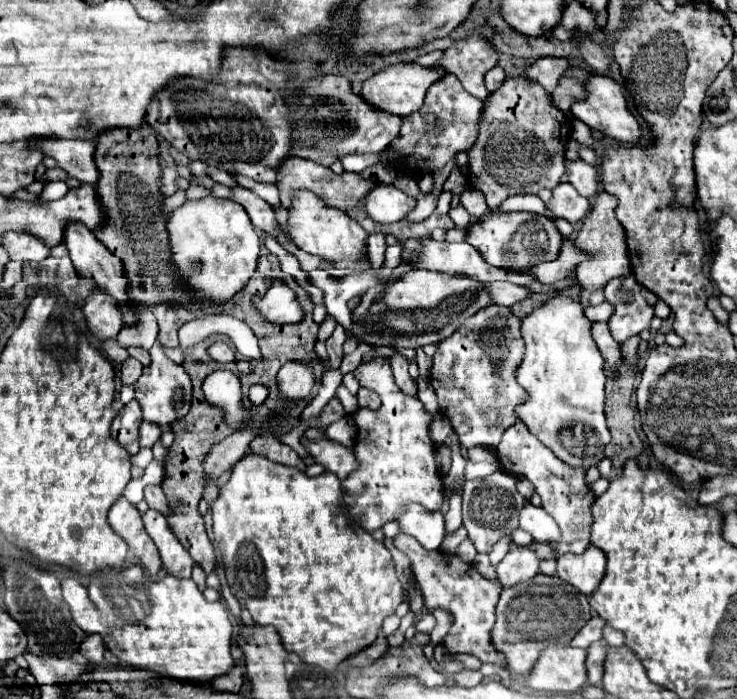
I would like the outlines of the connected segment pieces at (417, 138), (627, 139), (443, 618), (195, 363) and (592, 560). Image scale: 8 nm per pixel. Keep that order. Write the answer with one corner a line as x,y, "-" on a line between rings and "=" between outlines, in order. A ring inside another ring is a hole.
451,73
445,75
427,93
423,109
417,111
415,115
403,117
401,131
395,137
395,143
391,143
391,149
401,153
399,155
399,167
407,173
417,173
417,171
435,173
435,171
443,169
445,163
449,159
453,159
457,153
469,151
475,145
475,139
479,133
481,109
483,109
481,99
475,99
473,95
469,95
463,89
463,85
459,83
459,79
455,79
455,75
451,75
-
427,113
433,113
441,121
439,135
423,135
423,115
427,115
=
591,73
585,81
585,99
573,101
571,113
577,119
581,119
583,123
587,123
591,129
601,131
623,145
635,145
637,143
637,121
631,115
631,111
627,109
627,101
621,93
623,93
621,85
617,85
611,77
=
441,608
435,609
432,614
436,617
437,623
430,633
430,638
433,644
438,645
443,643
445,636
450,630
451,623
453,624
453,619
447,611
=
211,335
207,337
205,341
201,341
199,345
193,345
187,349
187,361
183,361
183,367
189,371
191,375
191,381
193,381
193,405
191,405
191,411
175,423
173,431
175,431
175,443
169,447
169,453
167,453
167,461
165,461
165,479
163,479
163,491
165,491
165,497
169,501
169,507
171,507
171,513
167,515
167,523
171,527
171,531
177,535
177,539
187,547
187,551
193,555
193,557
203,557
203,547
209,545
209,551
211,551
211,557
215,557
213,553
213,545
205,533
205,521
203,521
203,515
199,513
199,501
203,497
203,491
205,491
205,481
207,481
207,475
203,471
203,459
207,457
211,445
223,441
227,435
229,435
229,429
223,421
217,421
217,407
209,405
205,401
205,395
201,391
201,381
217,371
217,369
227,369
227,371
233,371
233,365
231,363
217,363
213,361
209,355
207,355
207,347
215,341
225,341
227,345
231,345
229,337
225,335
=
589,545
581,555
557,557
557,575
565,583
571,583
585,595
591,595
599,587
605,571
605,555
597,547

